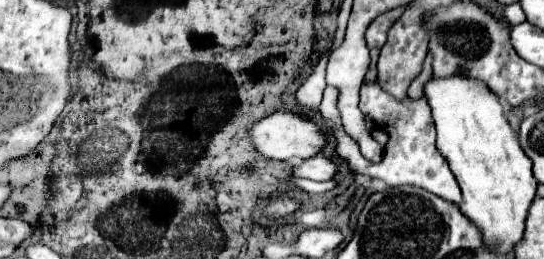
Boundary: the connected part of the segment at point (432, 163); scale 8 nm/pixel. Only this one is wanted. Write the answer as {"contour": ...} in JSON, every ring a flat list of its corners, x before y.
{"contour":[[363,83,363,87,360,89,359,108,363,111,363,115,371,117,371,121,379,129,385,129,389,133,389,143,385,145,385,155,383,155,381,163,371,163,363,155,355,155,355,153,339,155,339,159,343,159,347,163,347,167,353,175,383,179,391,187,399,187,399,185,423,187,423,189,439,195,441,199,447,199,457,205,461,203,459,185,457,185,451,169,447,167,447,161,435,149,435,125,433,125,431,111,429,111,425,97,421,97,417,101,407,99,407,97,403,101,397,101,395,97,385,93,377,83]]}

